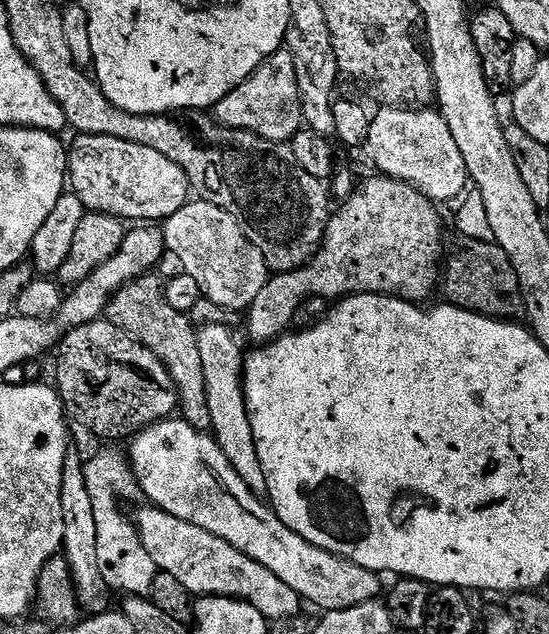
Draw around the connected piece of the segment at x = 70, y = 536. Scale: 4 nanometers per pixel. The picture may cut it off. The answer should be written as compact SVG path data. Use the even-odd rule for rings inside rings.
M75 451L68 452L61 479L61 515L65 515L65 535L61 553L67 558L71 568L71 578L75 584L75 595L79 600L80 610L94 615L104 612L110 606L107 604L110 603L112 594L105 579L101 579L101 567L97 567L97 523L93 519L93 499L89 499L89 487L83 474L84 464L84 458L79 458Z

